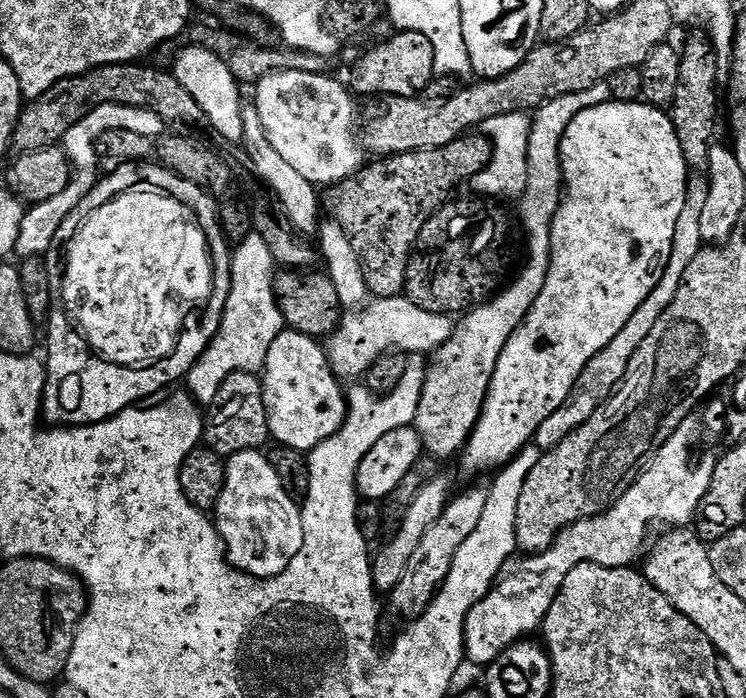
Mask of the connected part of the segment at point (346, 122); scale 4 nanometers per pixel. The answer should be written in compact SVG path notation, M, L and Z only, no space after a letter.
M275 72L254 85L254 106L258 110L258 118L262 118L266 138L274 146L274 150L278 150L278 154L282 154L282 158L286 158L286 162L290 162L290 166L294 166L294 170L302 174L302 178L317 186L337 184L339 180L345 180L359 172L362 167L358 120L356 124L357 101L345 85L344 89L338 81L331 80L330 77L331 75L318 72Z

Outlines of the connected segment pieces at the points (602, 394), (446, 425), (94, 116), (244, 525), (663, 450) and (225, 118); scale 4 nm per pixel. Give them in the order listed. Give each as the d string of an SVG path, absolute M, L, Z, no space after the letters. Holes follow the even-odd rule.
M693 173L688 180L686 203L682 206L682 213L678 214L678 223L674 230L674 246L671 248L666 274L662 274L662 282L658 282L658 286L654 286L650 298L646 298L646 302L642 302L642 306L638 306L638 310L634 310L633 318L626 322L626 326L622 326L622 330L610 342L610 346L606 346L597 356L590 358L590 362L586 362L574 390L566 398L564 407L559 408L550 418L546 418L546 422L542 422L542 426L536 431L535 447L541 450L547 450L547 448L555 450L558 442L562 442L562 438L566 438L574 430L583 428L587 420L620 387L624 376L628 373L630 358L634 358L638 346L646 344L646 334L650 334L650 330L654 330L654 322L658 322L658 318L662 318L666 306L670 306L670 302L674 302L674 294L678 294L678 286L686 274L686 266L690 266L690 262L694 262L694 258L700 253L704 244L701 234L702 209L706 206L707 197L707 175Z
M605 82L585 92L566 94L549 104L543 104L536 109L531 119L519 112L490 118L482 126L483 135L492 141L497 153L494 166L478 176L476 188L484 189L485 192L505 192L518 198L520 227L527 228L529 232L532 264L516 288L489 299L463 315L455 325L451 338L429 357L413 427L421 435L423 449L436 459L446 460L453 455L454 458L467 443L480 417L479 409L474 408L474 404L472 408L472 399L476 392L478 396L488 390L490 378L497 369L498 358L501 357L506 342L524 321L530 306L534 306L534 298L542 294L552 256L552 220L560 208L564 187L560 147L566 134L566 126L570 126L570 122L574 122L574 118L582 110L609 103L611 100L610 86Z
M117 104L98 106L98 110L88 113L86 118L82 118L82 122L78 122L78 126L74 126L74 130L70 130L70 134L66 134L62 145L64 153L68 156L68 163L75 170L75 176L68 183L66 190L62 190L62 194L58 194L55 198L50 198L41 204L31 205L25 211L22 226L18 230L18 242L15 250L17 257L38 256L44 258L47 257L47 252L54 248L56 235L62 222L66 222L70 210L74 210L74 206L78 206L78 202L87 200L88 191L98 179L96 140L102 138L102 134L106 134L106 130L135 130L138 134L159 138L165 135L166 126L162 122L162 118L158 118L158 114L154 114L150 110L134 106L118 106Z
M260 450L227 457L224 489L214 509L214 523L228 563L257 580L282 574L302 550L301 505L282 490L274 466Z
M688 416L681 424L679 421L673 427L671 438L657 450L652 463L641 471L640 477L634 482L634 486L630 486L630 490L626 490L626 494L622 494L622 498L618 498L616 504L606 509L601 516L591 516L585 520L580 520L576 524L571 524L568 528L563 528L556 535L556 541L545 552L520 554L511 560L507 560L502 566L500 577L493 584L491 590L476 603L466 618L466 626L464 627L465 657L469 661L473 660L476 664L491 666L507 648L531 637L528 635L535 628L537 631L543 625L543 611L528 612L528 596L532 600L536 600L540 596L540 576L544 579L543 603L545 605L552 604L554 598L558 598L558 594L562 590L562 584L566 582L566 574L570 574L570 570L574 570L574 566L597 564L607 568L627 568L635 565L637 563L636 559L638 559L637 561L641 559L642 553L645 551L644 543L648 540L648 527L651 524L668 524L664 526L691 525L696 519L696 511L700 508L702 498L706 498L706 490L710 486L710 478L712 477L711 467L696 468L695 462L692 461L692 447L699 442L700 438L702 439L702 424L697 417L695 420L694 417ZM539 564L544 564L544 569L541 572L536 569Z
M188 46L176 60L174 75L182 86L186 86L194 102L198 102L198 106L206 110L206 118L210 118L210 126L217 137L220 135L224 140L243 141L242 114L246 104L245 101L240 101L242 85L234 78L234 74L230 74L230 66L226 66L226 62L218 58L218 54L214 54L208 48Z

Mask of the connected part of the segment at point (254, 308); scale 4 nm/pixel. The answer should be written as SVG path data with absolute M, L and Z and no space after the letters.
M255 230L248 233L245 240L239 241L235 245L232 253L232 285L230 286L230 298L226 298L226 310L222 314L222 326L218 334L210 342L210 346L198 358L198 362L188 371L186 377L187 391L201 405L211 406L222 382L230 378L230 374L235 372L259 373L266 362L266 354L270 354L270 346L274 346L274 338L278 338L280 333L285 331L286 325L284 315L278 302L276 301L276 273L278 265L270 254L264 239Z

